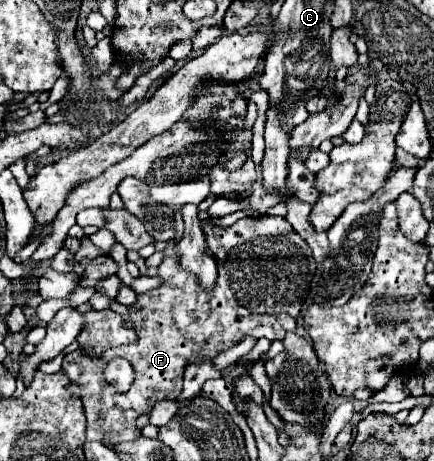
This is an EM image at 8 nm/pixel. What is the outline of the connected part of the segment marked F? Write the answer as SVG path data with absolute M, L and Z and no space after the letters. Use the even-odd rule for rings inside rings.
M284 217L240 219L232 227L218 227L218 225L206 223L204 237L218 265L218 281L214 289L210 291L202 289L198 281L194 281L194 275L186 273L178 265L176 245L168 245L164 249L164 261L158 265L158 277L162 279L162 285L144 295L136 295L136 303L130 305L132 315L124 317L122 321L128 329L134 329L138 333L138 341L134 345L104 349L100 355L88 355L84 349L76 349L66 355L62 369L66 369L70 381L78 381L78 385L82 385L82 401L84 401L84 411L88 419L88 429L86 429L88 441L104 443L102 437L106 435L114 443L140 437L140 433L136 431L136 419L148 413L156 401L176 399L180 395L182 373L186 365L212 359L214 355L236 345L244 337L252 337L252 339L266 337L268 341L276 341L276 339L284 339L288 331L294 331L298 311L302 309L302 303L308 297L310 281L316 273L316 261L310 253L310 247L300 235L294 233L292 225ZM114 357L128 359L136 373L132 389L124 395L114 393L114 387L104 381L104 365Z

